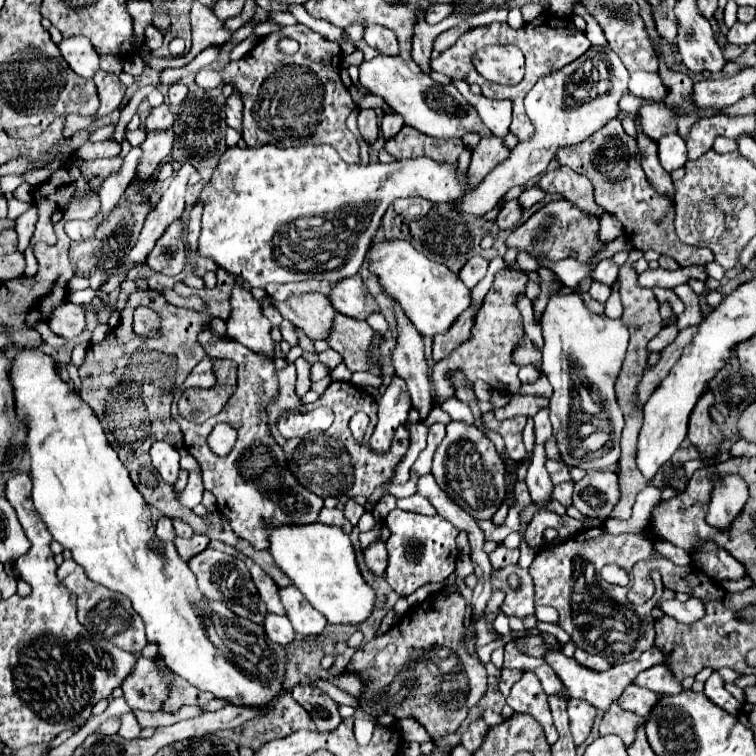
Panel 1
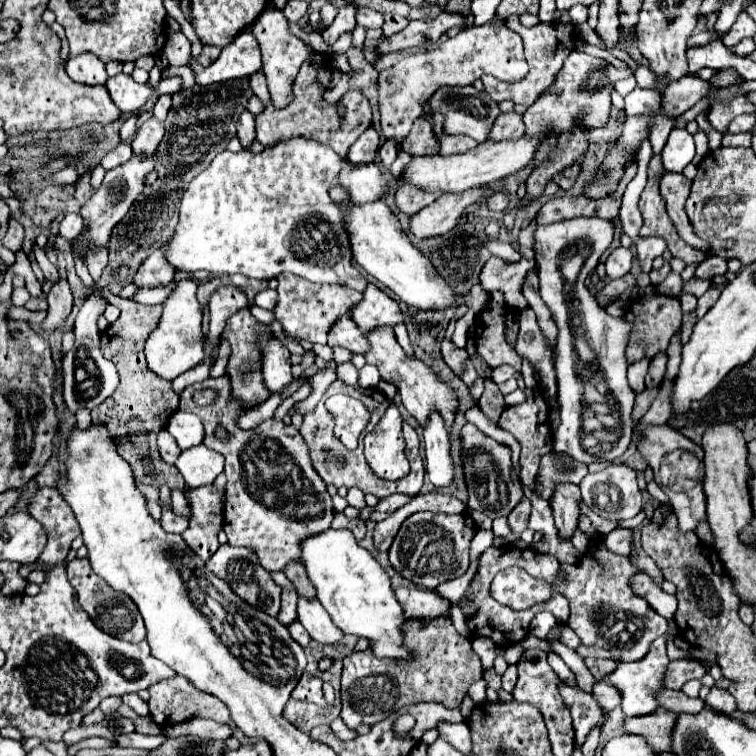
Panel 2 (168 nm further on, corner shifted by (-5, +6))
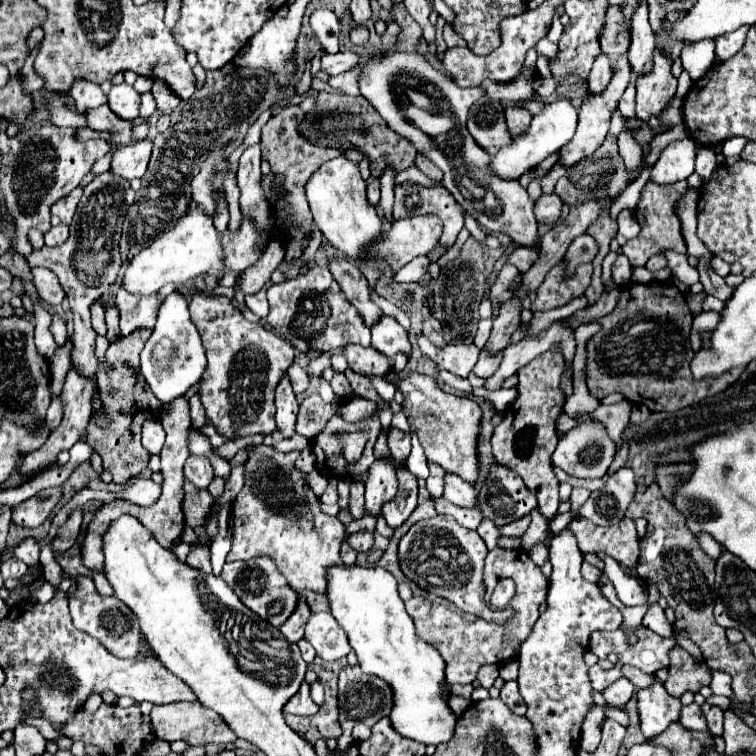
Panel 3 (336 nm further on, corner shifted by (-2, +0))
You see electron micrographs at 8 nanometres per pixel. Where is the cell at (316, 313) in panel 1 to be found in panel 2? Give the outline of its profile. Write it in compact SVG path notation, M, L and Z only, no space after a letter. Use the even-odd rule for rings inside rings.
M341 318L341 322L333 326L333 330L329 332L329 346L343 346L353 354L365 354L371 348L367 336L351 318Z

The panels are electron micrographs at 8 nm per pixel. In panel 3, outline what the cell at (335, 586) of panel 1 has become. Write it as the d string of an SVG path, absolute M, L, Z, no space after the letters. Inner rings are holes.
M338 564L326 568L326 582L330 612L346 632L362 672L380 676L394 690L394 708L390 714L394 728L402 736L422 744L438 746L450 742L454 736L456 714L440 694L446 664L434 646L416 636L414 622L398 596L396 578L380 566L366 568L358 564Z

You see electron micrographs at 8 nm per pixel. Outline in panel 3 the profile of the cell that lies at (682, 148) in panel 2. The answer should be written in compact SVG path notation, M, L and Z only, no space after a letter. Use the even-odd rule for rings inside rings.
M690 138L676 140L668 144L658 162L652 168L650 180L658 184L672 184L678 180L686 180L694 172L696 162L696 144Z

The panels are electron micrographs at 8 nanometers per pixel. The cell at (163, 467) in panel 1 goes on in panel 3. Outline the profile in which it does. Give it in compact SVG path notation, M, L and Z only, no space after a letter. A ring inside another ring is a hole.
M146 420L146 424L142 426L142 444L150 454L160 454L162 446L164 446L164 428L160 424L160 420Z

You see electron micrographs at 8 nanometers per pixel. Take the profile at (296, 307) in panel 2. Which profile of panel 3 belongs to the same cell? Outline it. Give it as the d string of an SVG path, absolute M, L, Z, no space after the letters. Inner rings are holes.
M314 264L306 274L294 280L272 284L268 288L268 302L268 324L300 352L328 352L352 342L370 346L370 328L364 324L360 312L348 302L346 294L326 266Z

